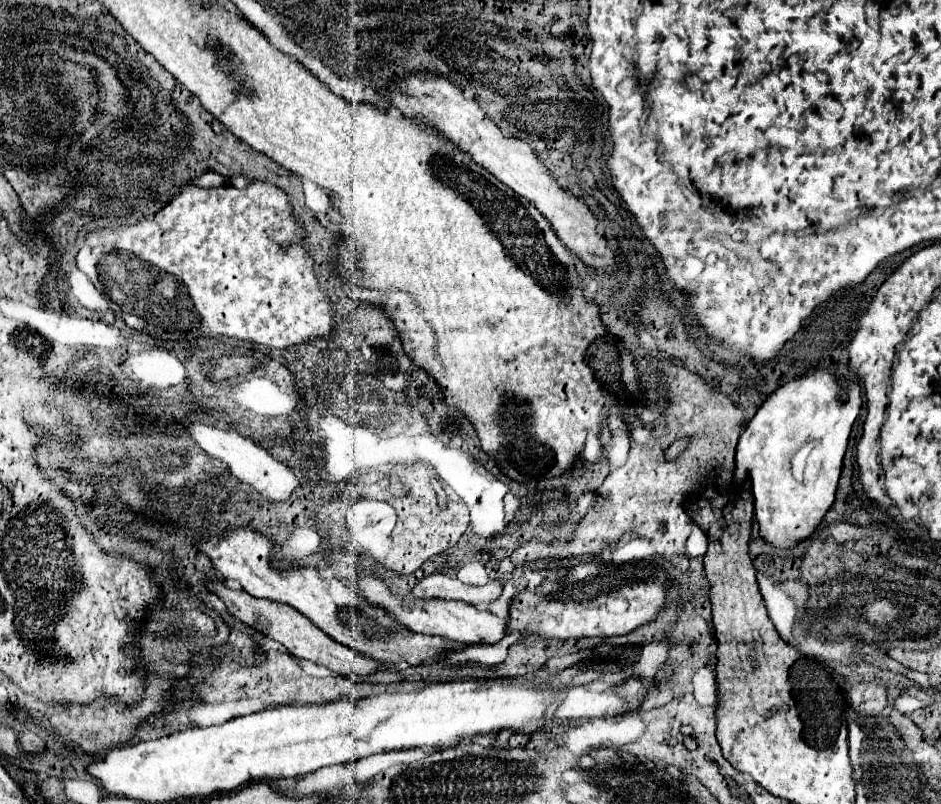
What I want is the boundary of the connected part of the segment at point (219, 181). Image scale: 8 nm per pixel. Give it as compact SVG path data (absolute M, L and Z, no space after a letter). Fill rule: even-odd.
M207 172L198 178L192 179L190 185L199 187L219 187L228 184L229 179L215 172Z

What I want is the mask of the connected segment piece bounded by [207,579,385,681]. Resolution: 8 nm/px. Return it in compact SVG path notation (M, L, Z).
M221 579L207 581L207 589L211 593L215 593L227 605L227 609L229 609L229 613L233 617L237 617L245 625L257 629L259 633L279 641L295 657L303 657L303 659L313 661L317 665L325 665L331 671L335 671L337 675L345 675L345 677L349 677L353 681L367 681L365 677L369 677L371 673L375 673L379 669L385 669L375 659L361 657L357 651L351 651L345 645L339 645L337 641L331 641L331 637L327 637L321 629L317 629L317 625L311 625L311 621L307 621L307 617L303 617L303 613L291 609L291 605L279 605L275 601L251 597L247 591L229 589Z

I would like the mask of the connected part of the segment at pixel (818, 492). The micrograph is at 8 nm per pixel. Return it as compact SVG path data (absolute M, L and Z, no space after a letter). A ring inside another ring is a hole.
M817 369L787 381L757 409L739 437L735 481L741 483L749 477L751 493L755 497L755 519L765 541L789 549L797 541L811 537L835 499L843 455L859 411L861 387L855 381L843 383L829 369ZM811 441L815 441L815 455L813 459L807 459L803 475L797 481L791 471L791 457Z

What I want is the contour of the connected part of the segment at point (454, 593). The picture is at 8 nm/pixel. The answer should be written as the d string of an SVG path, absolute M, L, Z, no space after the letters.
M443 573L423 577L413 587L415 597L453 599L453 601L463 601L463 603L469 603L469 605L491 603L501 595L501 591L503 591L501 579L491 579L487 585L475 587L475 585L465 585L457 577L449 577L449 575L443 575Z

